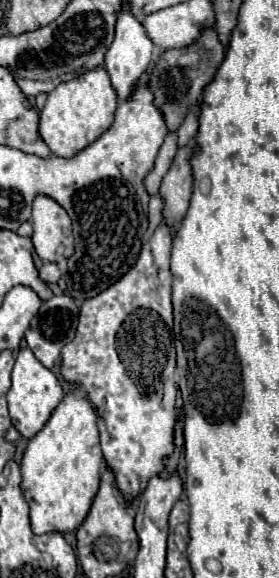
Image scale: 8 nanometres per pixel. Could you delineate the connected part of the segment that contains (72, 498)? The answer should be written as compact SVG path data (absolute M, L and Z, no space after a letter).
M70 392L56 406L44 428L28 442L20 470L22 492L30 506L32 530L36 534L74 532L86 518L92 498L98 492L104 462L98 438L96 410L92 402Z

